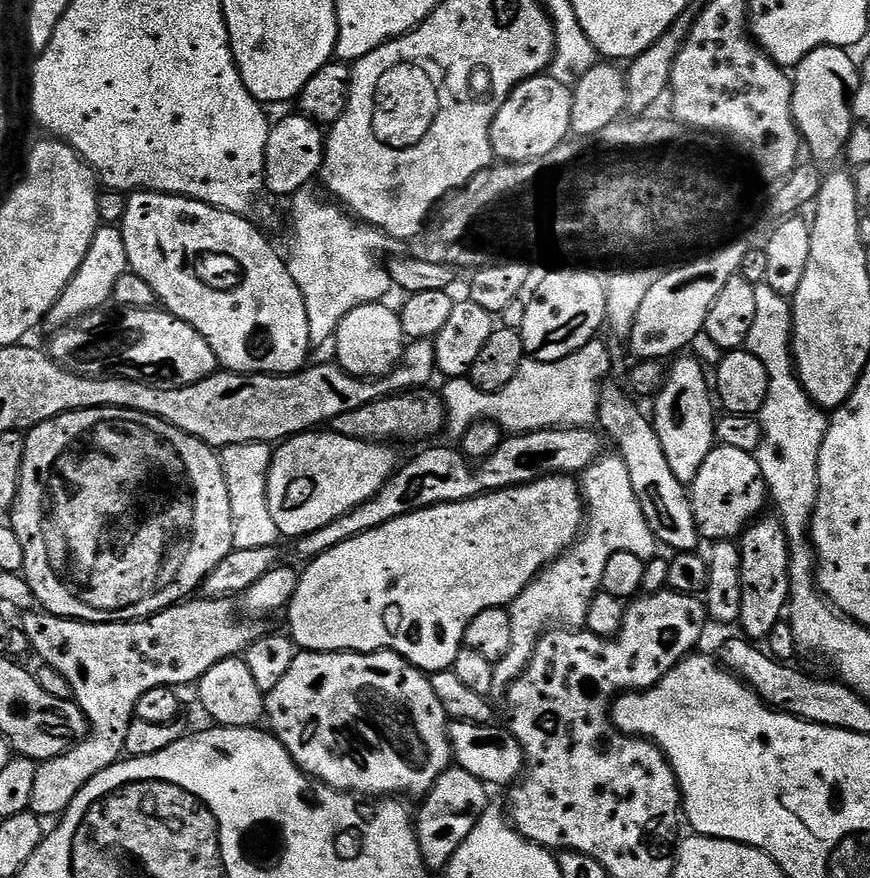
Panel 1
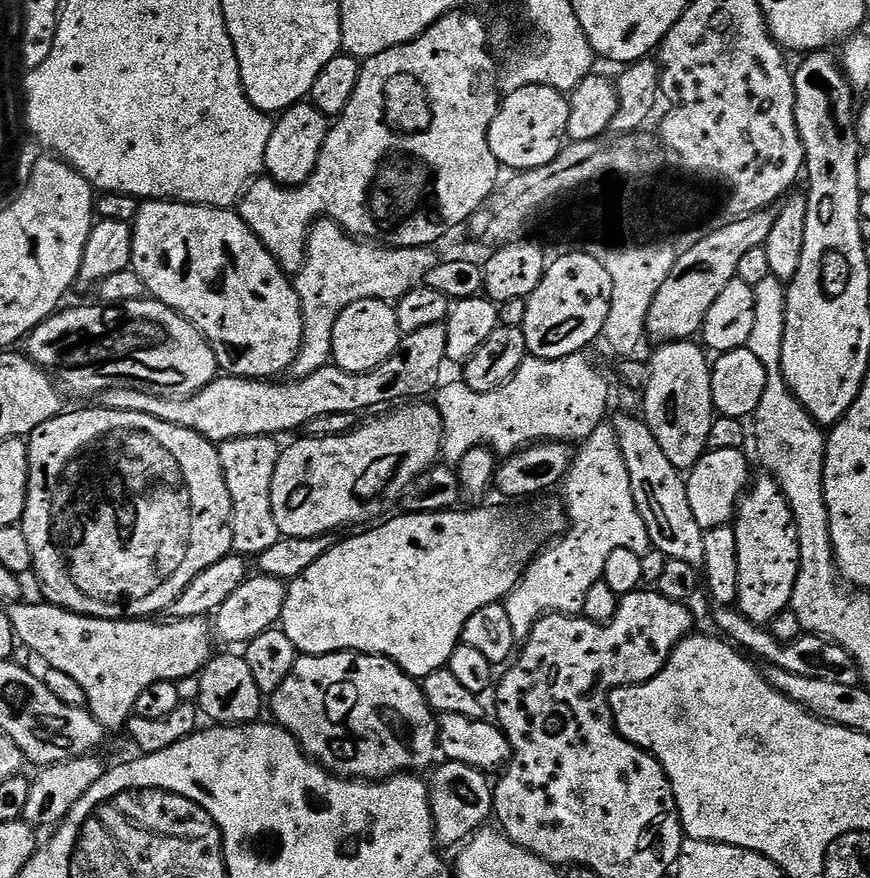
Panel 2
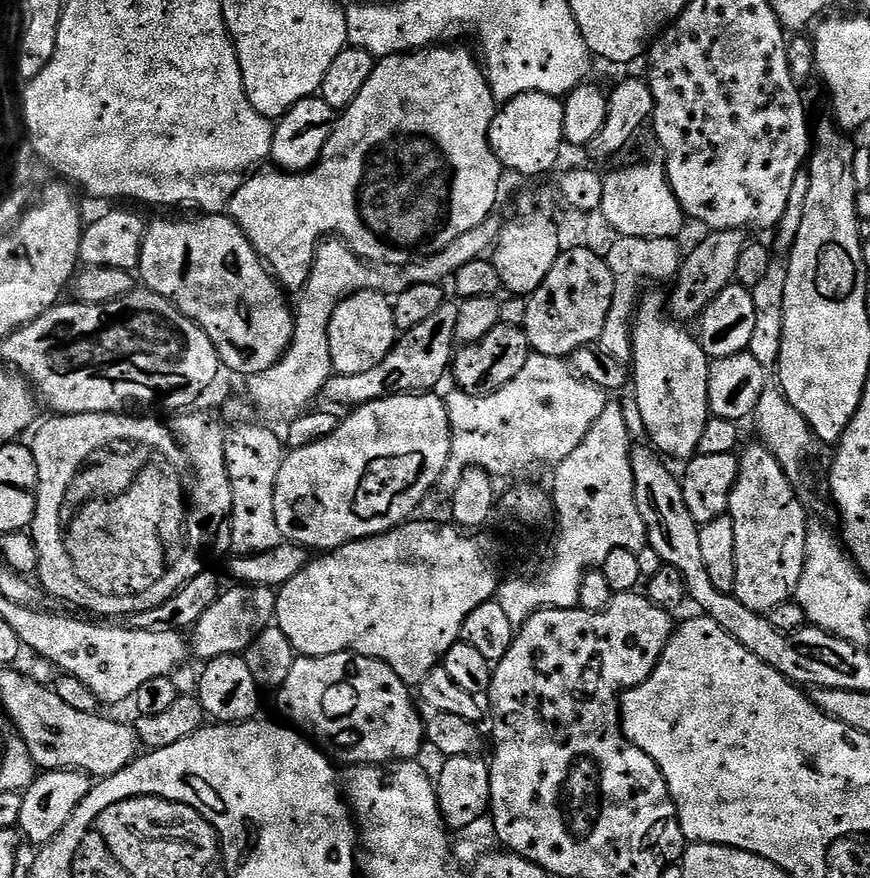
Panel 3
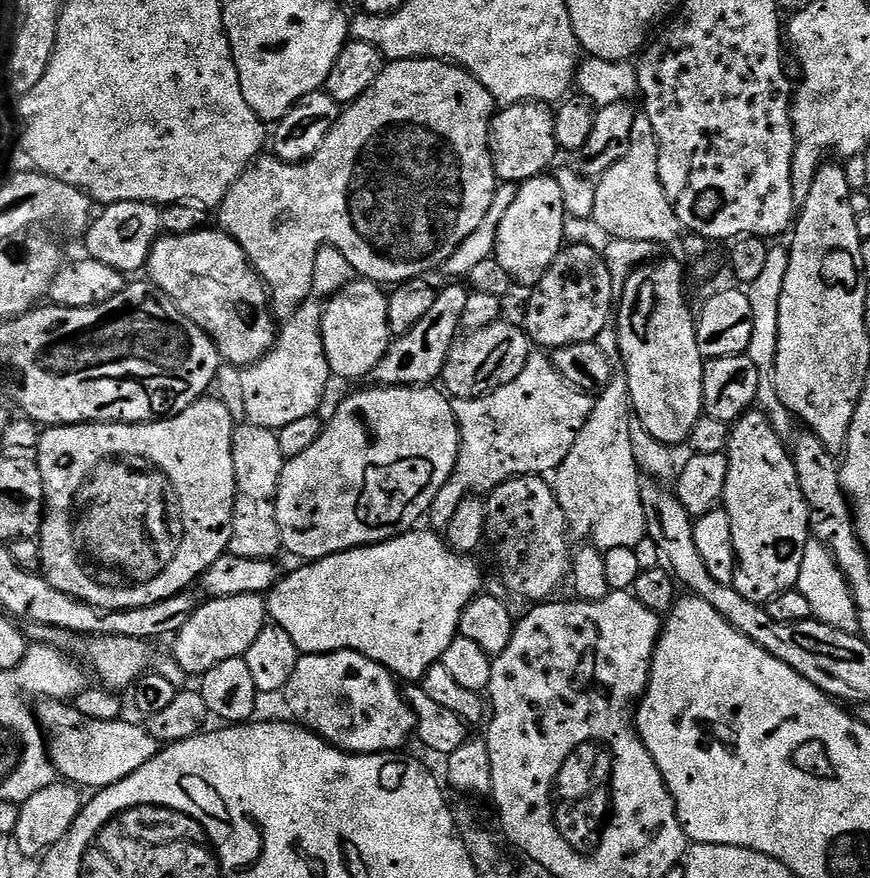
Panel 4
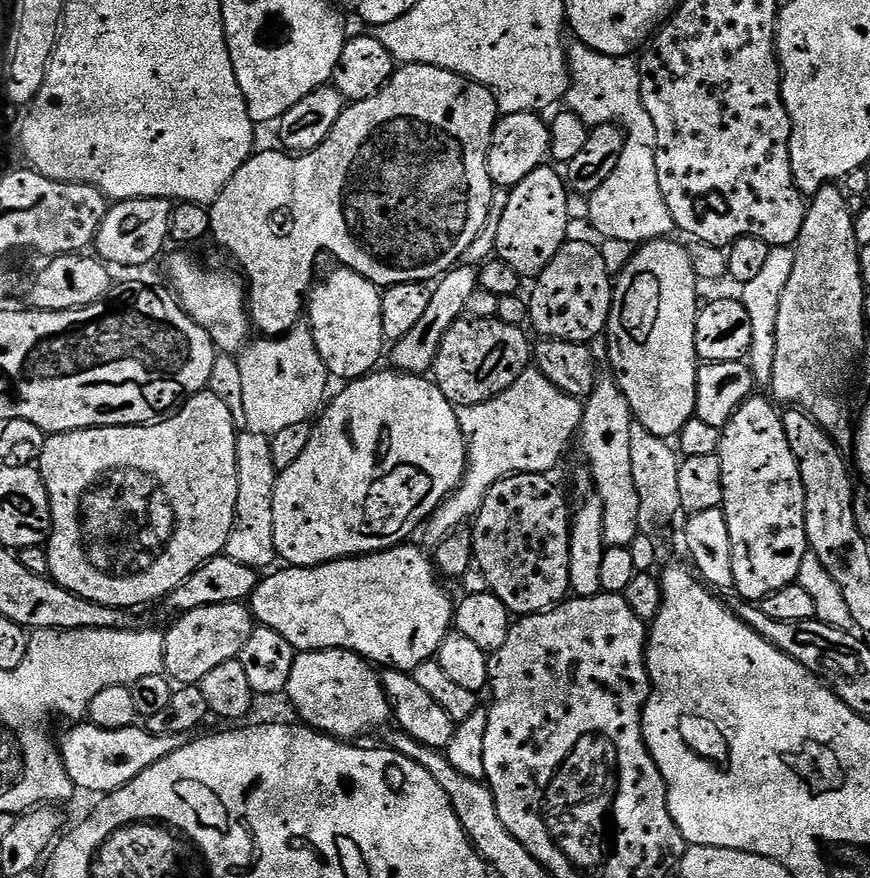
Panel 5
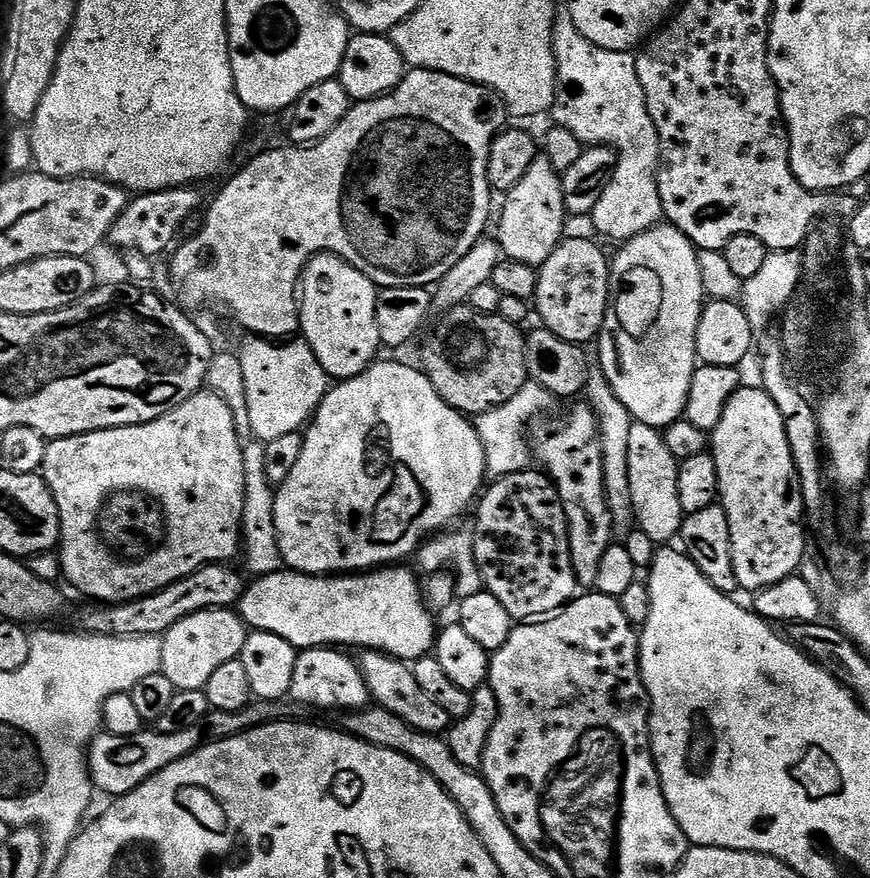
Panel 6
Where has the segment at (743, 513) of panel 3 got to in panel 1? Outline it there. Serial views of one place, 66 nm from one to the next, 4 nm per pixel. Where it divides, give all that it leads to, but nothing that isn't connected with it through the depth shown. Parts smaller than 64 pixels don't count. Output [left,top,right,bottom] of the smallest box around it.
[738,515,792,642]

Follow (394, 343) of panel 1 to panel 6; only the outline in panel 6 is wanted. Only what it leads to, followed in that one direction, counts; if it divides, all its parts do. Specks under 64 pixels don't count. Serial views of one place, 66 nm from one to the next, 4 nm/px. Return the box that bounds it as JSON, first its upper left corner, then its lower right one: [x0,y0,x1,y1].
[298,252,382,381]

